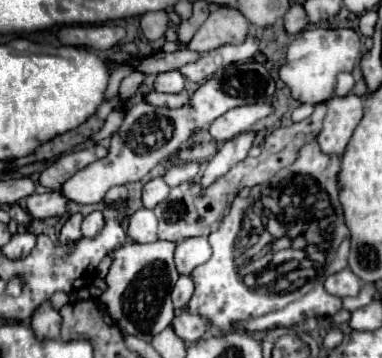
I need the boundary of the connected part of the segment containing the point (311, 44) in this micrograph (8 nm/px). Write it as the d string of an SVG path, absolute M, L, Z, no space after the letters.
M307 29L287 49L287 61L279 75L301 103L323 103L335 97L337 73L351 71L361 55L361 41L353 29Z

